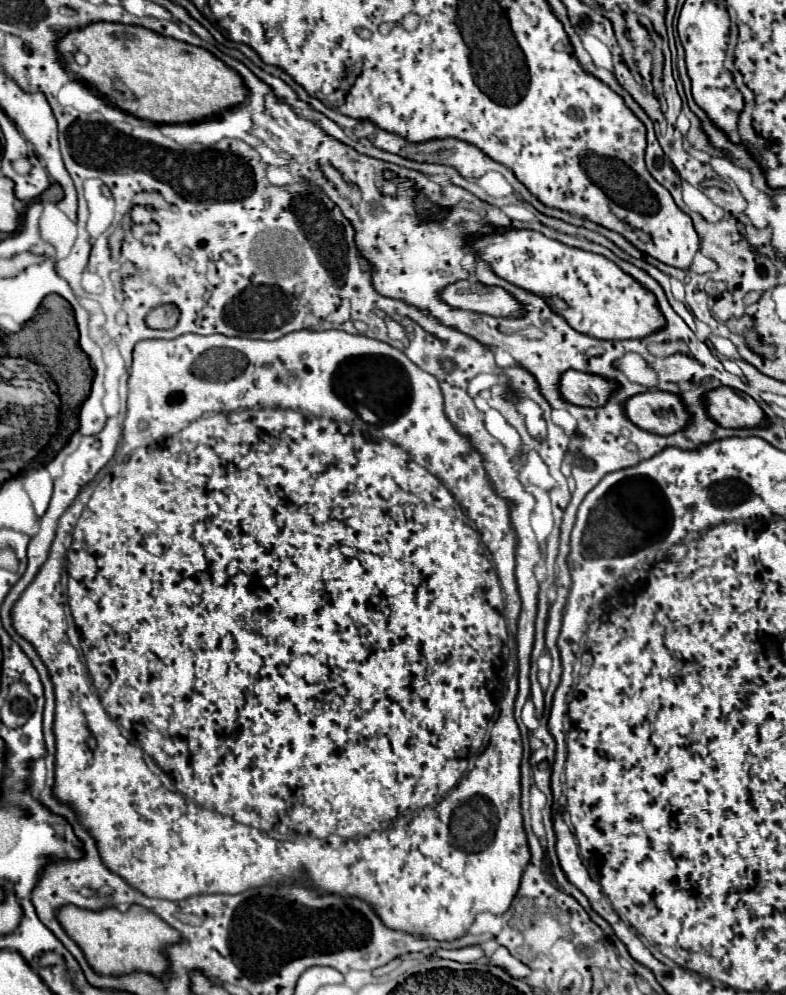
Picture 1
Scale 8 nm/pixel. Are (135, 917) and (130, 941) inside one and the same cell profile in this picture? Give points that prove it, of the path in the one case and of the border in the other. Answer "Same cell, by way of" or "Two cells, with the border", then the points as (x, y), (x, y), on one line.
Same cell, by way of (125, 929)

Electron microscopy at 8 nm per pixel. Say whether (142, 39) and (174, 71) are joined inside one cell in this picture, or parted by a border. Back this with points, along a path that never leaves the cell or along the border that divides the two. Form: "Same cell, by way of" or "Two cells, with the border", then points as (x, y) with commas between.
Same cell, by way of (158, 59)

